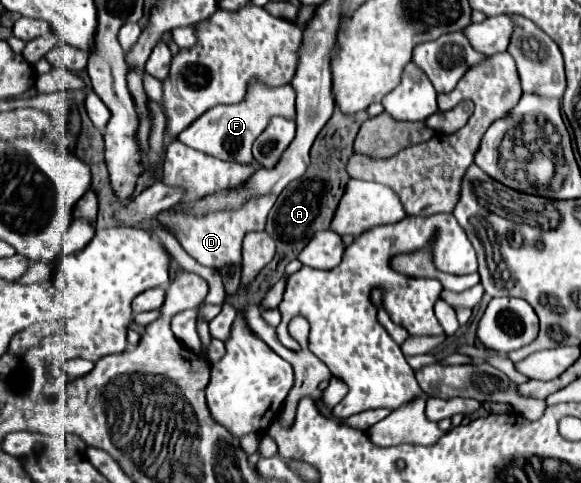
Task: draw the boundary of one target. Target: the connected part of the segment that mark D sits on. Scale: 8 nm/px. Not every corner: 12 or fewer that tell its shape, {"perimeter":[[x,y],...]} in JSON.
{"perimeter":[[276,197],[236,211],[180,217],[176,237],[200,265],[240,263]]}

